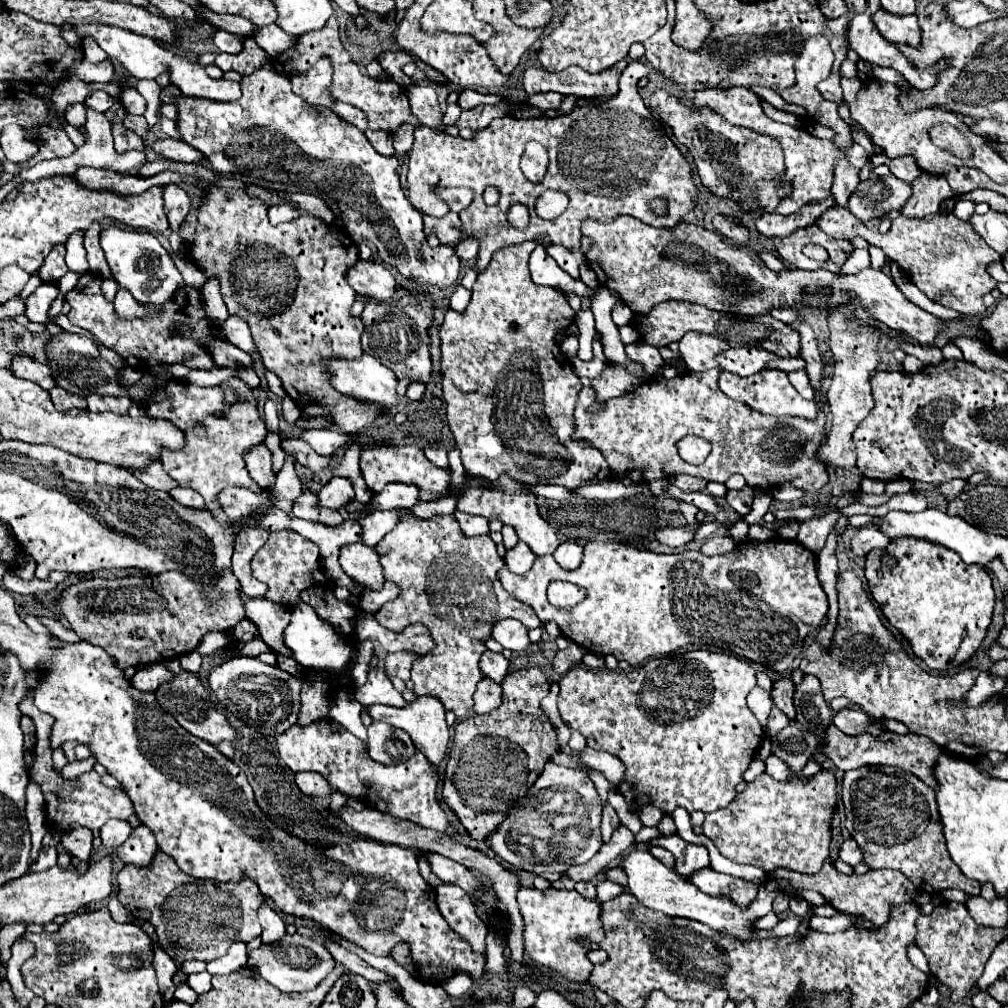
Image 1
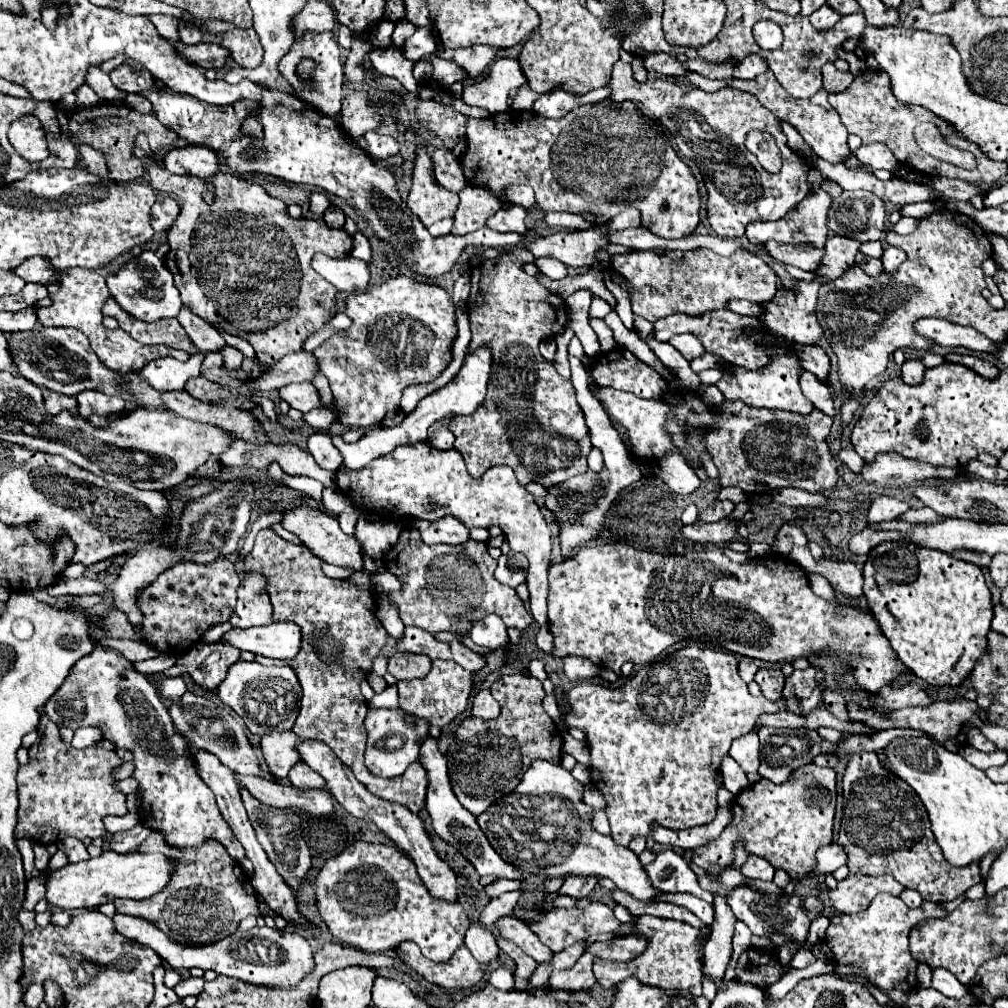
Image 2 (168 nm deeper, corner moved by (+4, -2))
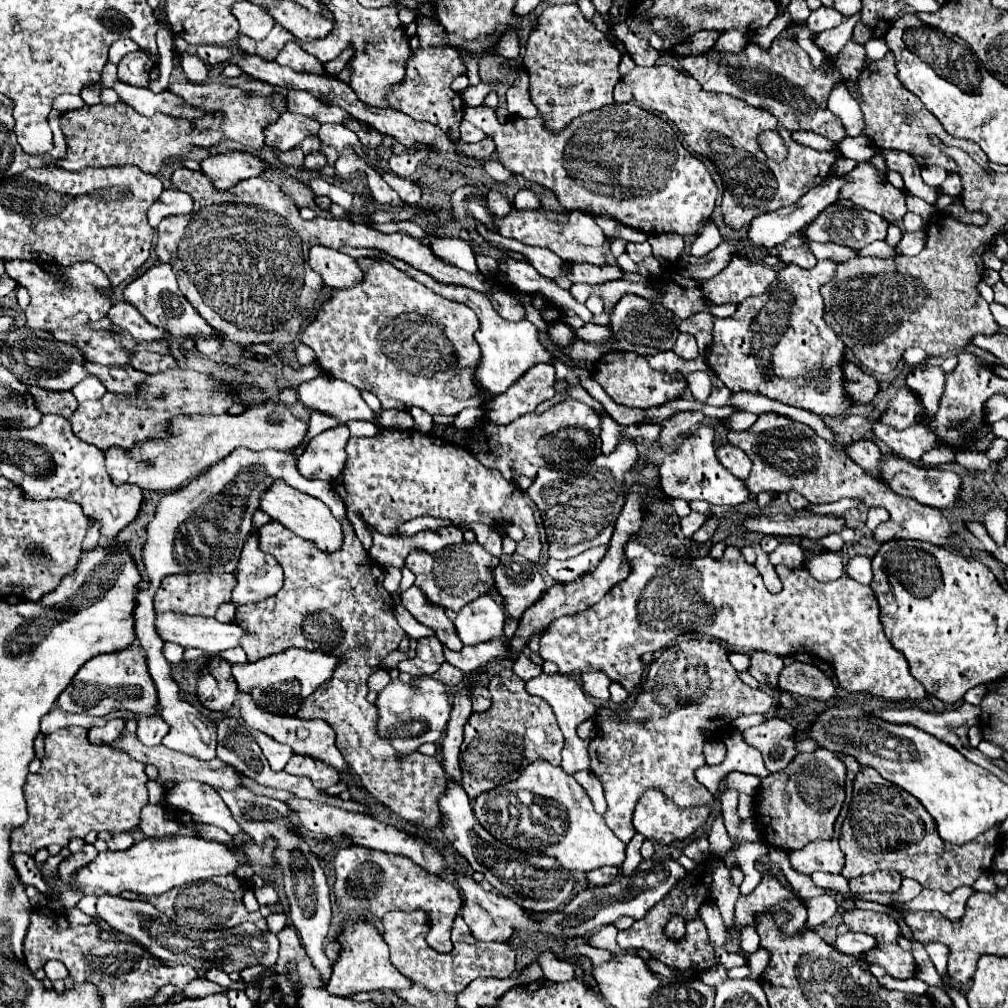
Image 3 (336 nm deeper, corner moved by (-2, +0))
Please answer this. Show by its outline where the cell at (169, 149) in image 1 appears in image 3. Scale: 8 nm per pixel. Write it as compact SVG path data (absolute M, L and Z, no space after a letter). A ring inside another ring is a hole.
M223 153L223 155L211 155L201 163L203 173L213 181L213 185L221 191L227 191L235 183L247 179L247 177L259 177L267 165L251 153Z

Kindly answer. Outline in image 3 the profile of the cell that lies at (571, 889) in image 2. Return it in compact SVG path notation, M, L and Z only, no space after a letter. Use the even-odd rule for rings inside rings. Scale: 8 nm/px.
M603 867L603 869L597 869L597 871L587 873L587 881L589 881L589 885L599 887L599 885L607 885L607 883L615 881L617 875L619 875L619 869L617 867Z

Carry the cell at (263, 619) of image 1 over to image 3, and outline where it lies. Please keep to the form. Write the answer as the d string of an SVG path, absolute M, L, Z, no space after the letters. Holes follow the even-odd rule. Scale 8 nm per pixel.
M251 531L237 565L237 585L231 601L235 605L263 601L275 595L279 587L283 587L283 571L273 555L259 549L259 533Z

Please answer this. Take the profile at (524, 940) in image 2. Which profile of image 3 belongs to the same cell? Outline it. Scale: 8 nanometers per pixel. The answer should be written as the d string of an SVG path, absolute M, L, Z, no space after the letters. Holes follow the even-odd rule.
M541 953L537 961L541 963L545 979L553 983L565 983L565 981L575 979L575 969L571 967L571 963L559 959L555 953Z

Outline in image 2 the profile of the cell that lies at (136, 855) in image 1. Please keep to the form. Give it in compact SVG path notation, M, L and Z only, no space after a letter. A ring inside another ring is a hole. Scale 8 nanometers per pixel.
M139 823L129 831L115 833L109 841L109 847L111 847L111 851L117 851L117 853L129 853L129 851L133 853L149 837L149 833L151 833L151 829L147 829L143 823Z

